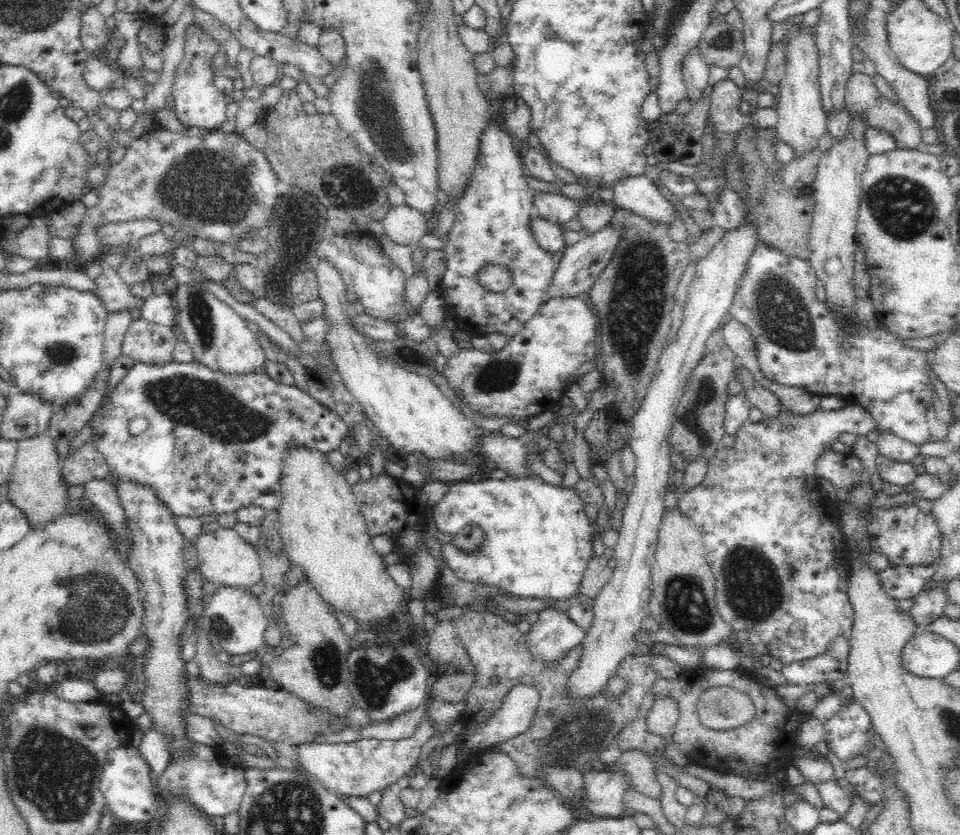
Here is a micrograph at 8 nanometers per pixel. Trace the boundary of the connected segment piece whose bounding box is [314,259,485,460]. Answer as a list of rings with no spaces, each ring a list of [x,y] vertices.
[[[319,261],[314,271],[317,276],[318,299],[324,303],[324,316],[320,318],[329,322],[329,330],[322,344],[327,346],[329,359],[346,389],[361,404],[365,416],[386,437],[395,455],[405,457],[412,453],[422,453],[427,458],[448,460],[451,456],[466,456],[468,452],[476,451],[479,437],[485,431],[456,409],[433,380],[409,374],[372,349],[374,341],[354,325],[352,297],[349,296],[341,274],[330,261]]]

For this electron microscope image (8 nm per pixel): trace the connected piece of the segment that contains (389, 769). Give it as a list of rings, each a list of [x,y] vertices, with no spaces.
[[[424,715],[416,732],[410,738],[402,740],[378,740],[368,738],[347,743],[304,742],[294,744],[294,754],[297,762],[305,773],[317,778],[323,788],[338,795],[364,796],[372,792],[382,792],[387,787],[394,786],[400,778],[414,768],[422,744],[426,744],[434,736],[432,723]]]

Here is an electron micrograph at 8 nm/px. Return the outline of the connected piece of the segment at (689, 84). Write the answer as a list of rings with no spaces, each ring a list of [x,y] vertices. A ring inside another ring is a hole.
[[[698,45],[680,60],[682,78],[687,88],[687,96],[692,104],[701,100],[702,90],[708,86],[709,65],[704,62]]]

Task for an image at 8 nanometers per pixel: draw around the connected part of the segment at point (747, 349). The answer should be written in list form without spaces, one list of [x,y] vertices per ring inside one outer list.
[[[727,317],[722,326],[724,341],[735,354],[737,364],[746,368],[758,385],[766,386],[757,362],[756,341],[752,334],[740,322],[730,317]]]

